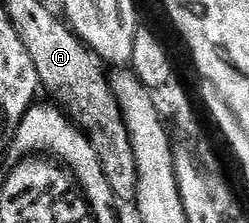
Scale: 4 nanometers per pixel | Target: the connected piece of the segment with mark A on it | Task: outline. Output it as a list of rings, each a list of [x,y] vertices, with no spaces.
[[[58,18],[55,22],[29,22],[27,29],[28,37],[25,46],[34,64],[39,64],[36,70],[41,70],[39,78],[44,91],[49,92],[51,94],[49,96],[53,97],[58,105],[71,115],[73,122],[86,131],[86,135],[91,139],[100,155],[102,166],[104,166],[105,174],[112,186],[116,201],[123,206],[133,206],[136,202],[137,182],[135,156],[120,106],[118,102],[113,102],[115,98],[111,98],[111,94],[109,94],[112,88],[109,84],[109,76],[104,62],[95,52],[91,51],[80,37],[73,33],[62,19]]]

